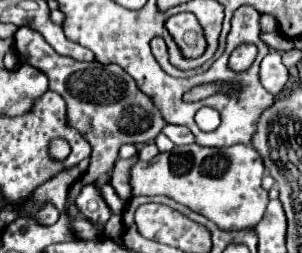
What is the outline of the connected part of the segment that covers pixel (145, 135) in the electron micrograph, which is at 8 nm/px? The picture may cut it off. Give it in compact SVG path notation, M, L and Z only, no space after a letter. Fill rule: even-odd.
M26 26L16 32L16 54L20 56L22 64L30 64L48 76L50 90L62 94L62 98L66 100L68 124L76 128L92 144L90 168L86 176L82 176L72 186L68 200L74 200L86 182L98 180L112 170L122 144L152 142L166 126L154 102L136 86L134 78L116 64L104 66L98 62L78 62L74 58L60 56L52 46L48 46L42 34ZM18 46L20 46L20 54L18 54Z

